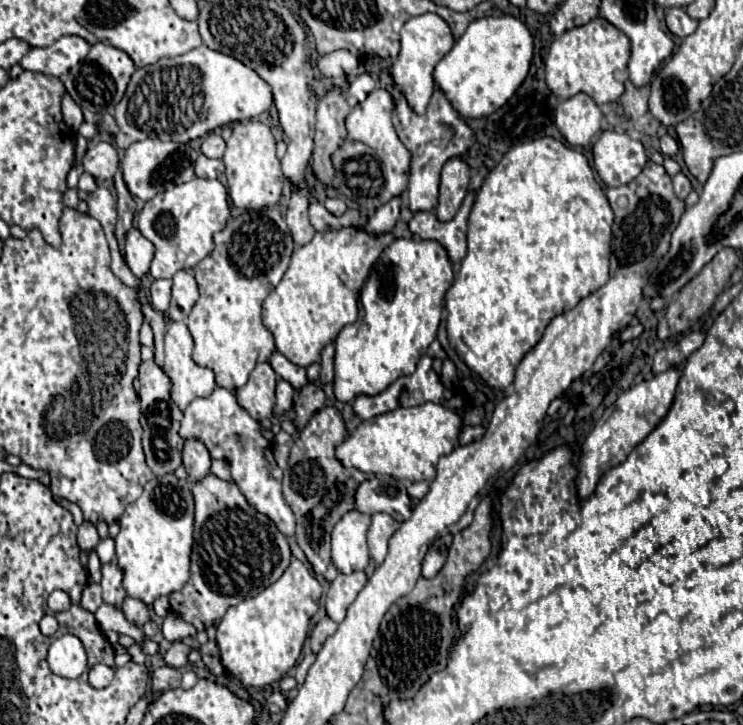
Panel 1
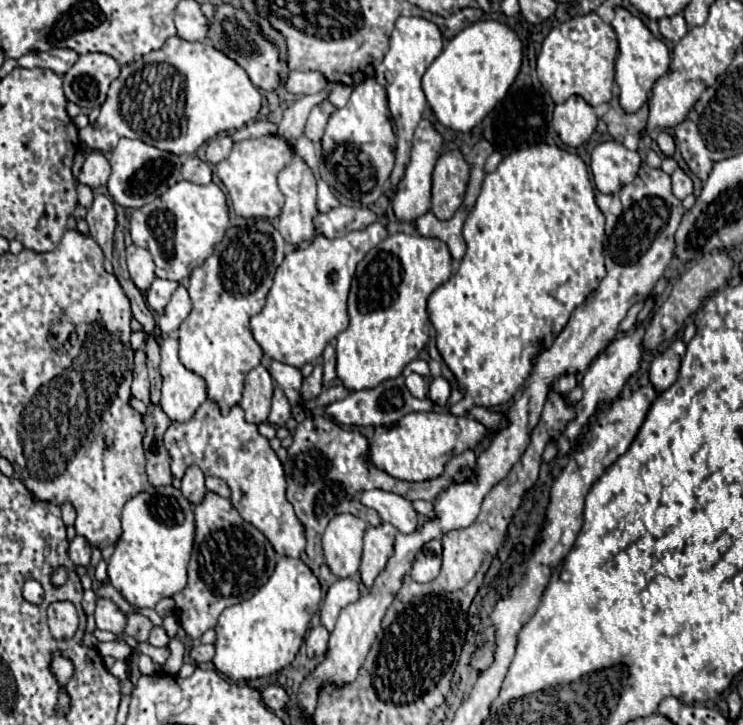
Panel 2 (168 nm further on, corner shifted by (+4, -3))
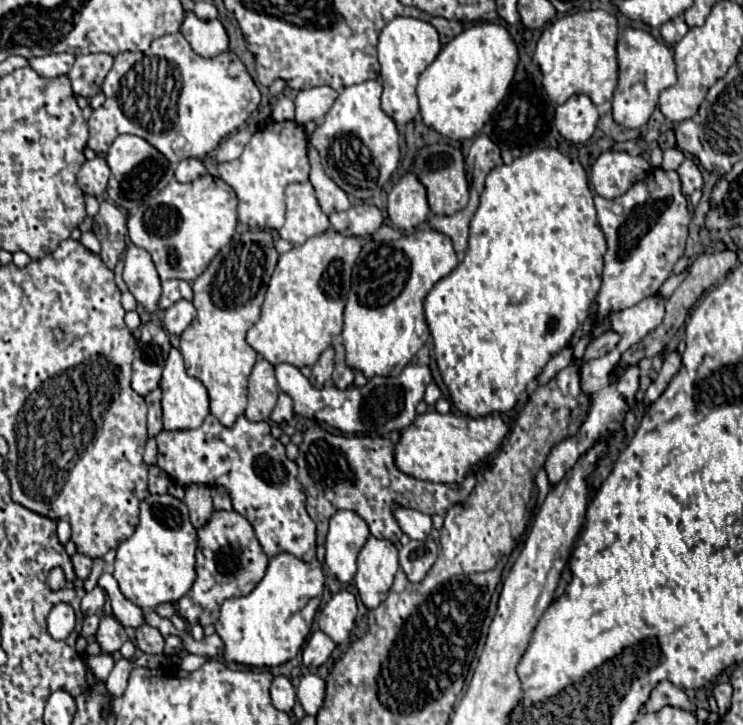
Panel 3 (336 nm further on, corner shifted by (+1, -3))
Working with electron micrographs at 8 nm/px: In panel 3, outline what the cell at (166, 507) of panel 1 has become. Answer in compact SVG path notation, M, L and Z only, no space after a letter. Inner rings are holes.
M149 495L141 501L141 515L135 533L117 547L113 577L123 595L143 609L155 609L159 603L179 601L193 585L197 551L197 529L189 519L187 505L169 495Z

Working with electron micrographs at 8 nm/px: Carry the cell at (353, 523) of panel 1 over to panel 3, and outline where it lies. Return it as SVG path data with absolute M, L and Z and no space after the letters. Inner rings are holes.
M337 511L329 523L325 563L341 583L351 583L357 573L357 555L369 537L367 523L355 511Z

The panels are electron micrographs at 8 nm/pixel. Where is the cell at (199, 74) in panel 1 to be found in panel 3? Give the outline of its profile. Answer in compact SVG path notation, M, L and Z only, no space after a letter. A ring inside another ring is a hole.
M181 33L163 35L141 53L119 53L103 83L105 103L87 121L89 143L97 155L105 155L119 135L147 139L171 163L183 157L203 157L217 143L239 129L259 107L261 93L233 51L201 57Z

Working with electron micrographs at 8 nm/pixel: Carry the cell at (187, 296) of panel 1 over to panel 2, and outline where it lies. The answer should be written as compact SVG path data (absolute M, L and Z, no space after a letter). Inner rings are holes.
M180 285L174 291L170 303L166 305L162 317L158 319L158 325L160 325L162 333L174 333L174 331L178 331L180 323L188 317L190 309L192 309L192 301L188 297L188 291L186 291L184 285Z

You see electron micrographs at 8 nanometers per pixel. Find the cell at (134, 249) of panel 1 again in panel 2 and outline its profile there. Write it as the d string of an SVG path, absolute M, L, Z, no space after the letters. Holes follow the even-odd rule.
M128 245L126 247L126 255L128 255L130 279L134 281L134 285L140 291L148 291L148 287L156 279L152 255L148 255L148 251L144 251L142 247L136 247L136 245Z

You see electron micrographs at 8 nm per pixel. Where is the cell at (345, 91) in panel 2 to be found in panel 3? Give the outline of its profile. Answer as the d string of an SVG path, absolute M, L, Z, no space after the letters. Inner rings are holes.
M313 87L305 89L295 97L295 121L307 123L307 121L321 121L323 115L331 109L331 105L337 99L337 91L331 87Z

